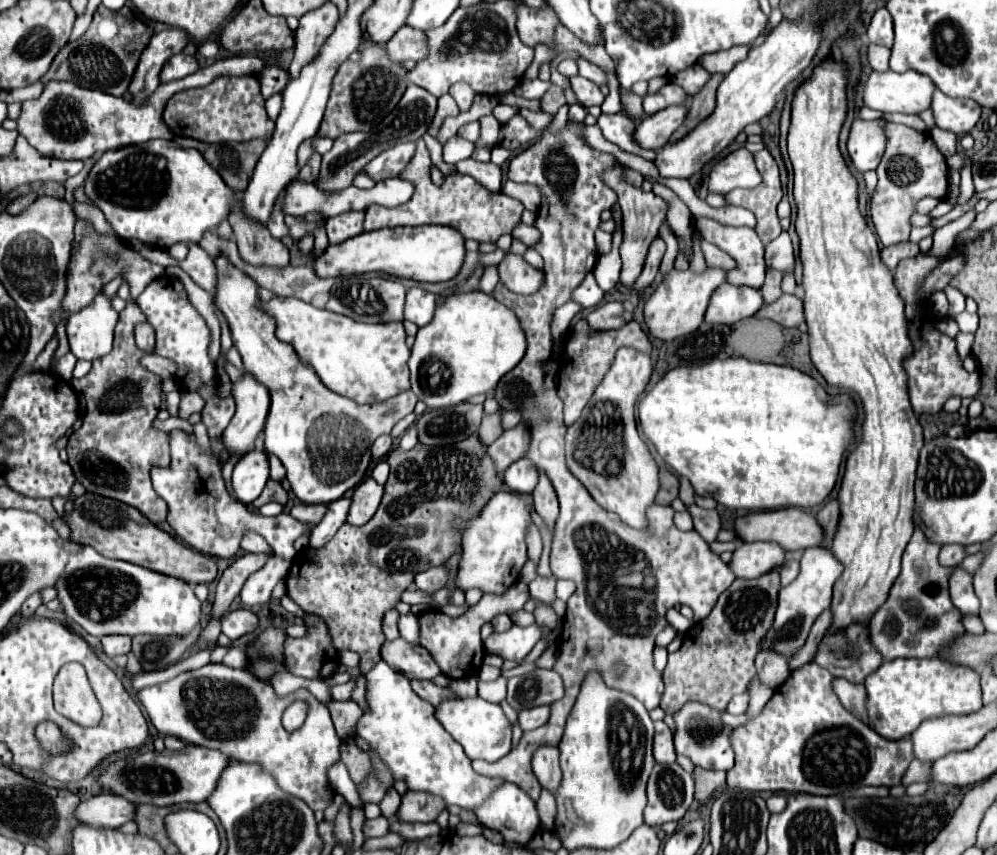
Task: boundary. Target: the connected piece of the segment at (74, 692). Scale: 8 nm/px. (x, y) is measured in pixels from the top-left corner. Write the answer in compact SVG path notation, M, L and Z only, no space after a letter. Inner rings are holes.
M79 662L65 664L59 670L55 678L55 686L53 686L53 700L55 700L57 712L61 712L63 716L71 718L73 722L81 726L95 726L93 714L81 708L85 706L85 696L91 696L91 686L83 666Z

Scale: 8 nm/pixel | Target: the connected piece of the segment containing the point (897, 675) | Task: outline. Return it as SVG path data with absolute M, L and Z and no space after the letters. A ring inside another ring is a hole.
M941 656L931 658L897 658L879 666L877 672L867 676L867 712L869 726L887 740L901 740L911 736L919 724L931 716L943 714L973 714L981 702L979 674L967 666L953 664Z

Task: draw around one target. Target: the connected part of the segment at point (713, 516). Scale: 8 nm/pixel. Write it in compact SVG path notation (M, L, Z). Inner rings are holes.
M691 504L691 506L687 506L687 512L691 514L695 530L701 534L701 538L705 542L715 542L717 532L721 528L717 510L705 510L705 508L697 508L695 504Z

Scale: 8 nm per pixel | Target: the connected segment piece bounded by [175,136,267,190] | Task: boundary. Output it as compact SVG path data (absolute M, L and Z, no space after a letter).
M179 136L175 142L183 148L195 148L203 154L203 158L211 164L215 172L231 186L233 190L245 190L253 168L261 156L261 152L267 146L267 140L251 140L251 142L219 142L219 144L207 144L193 138Z

